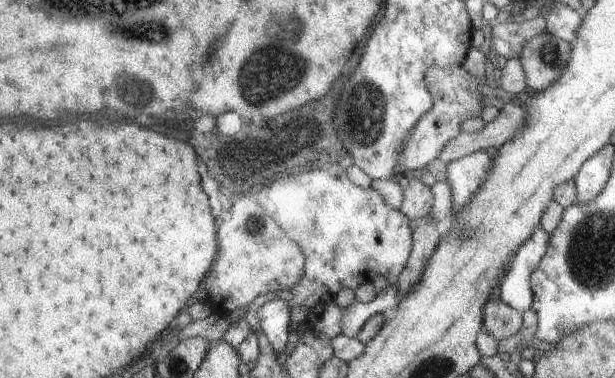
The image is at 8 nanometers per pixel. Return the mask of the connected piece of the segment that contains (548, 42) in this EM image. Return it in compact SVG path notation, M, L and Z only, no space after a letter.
M544 30L526 42L518 54L526 90L542 91L559 76L569 56L569 43Z

